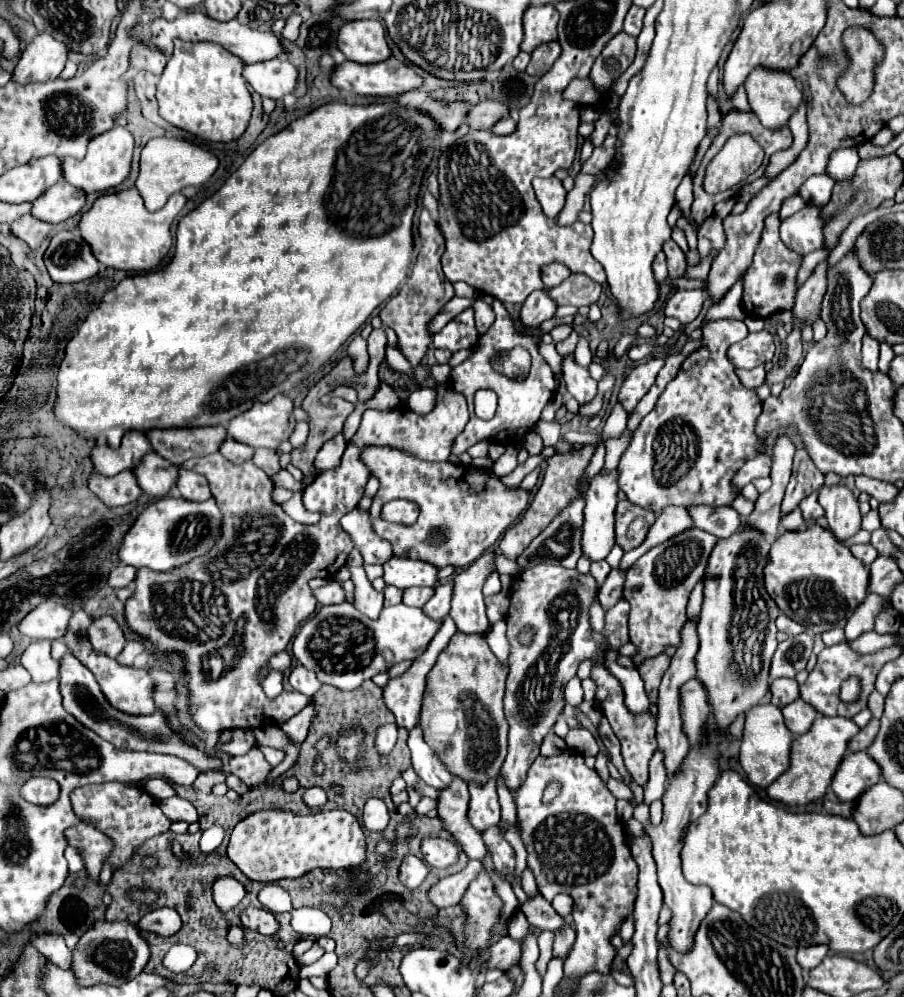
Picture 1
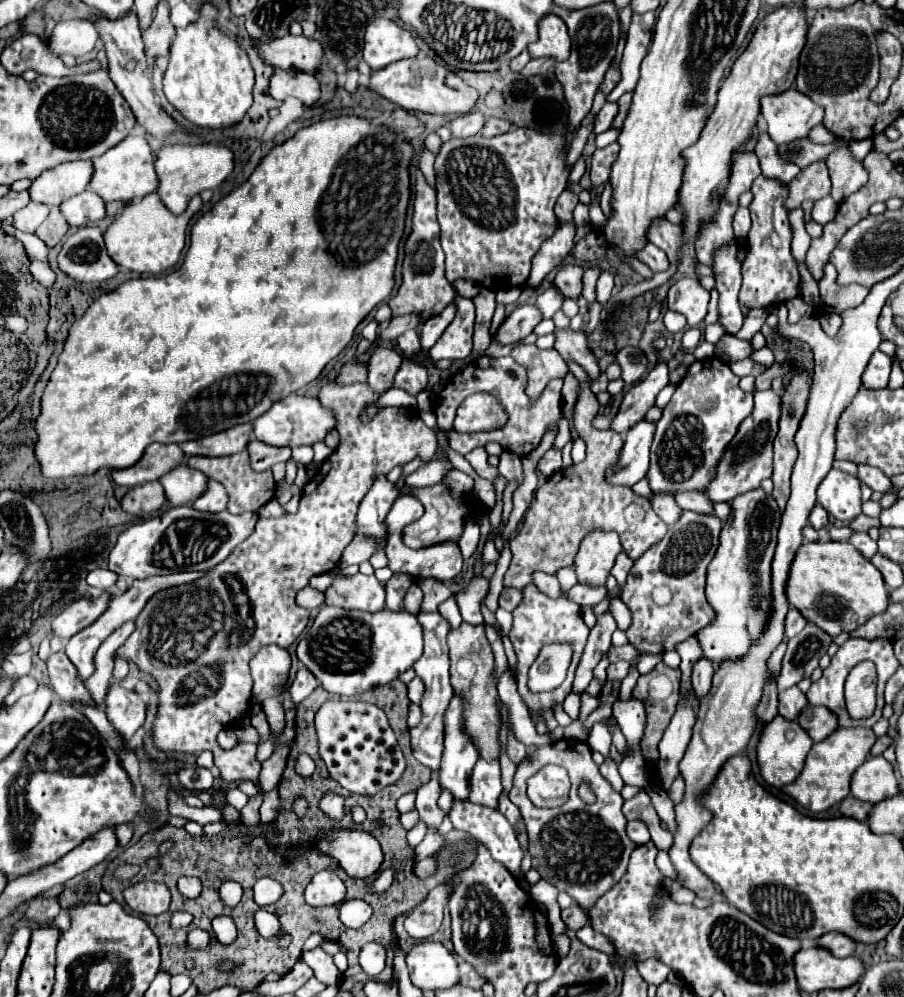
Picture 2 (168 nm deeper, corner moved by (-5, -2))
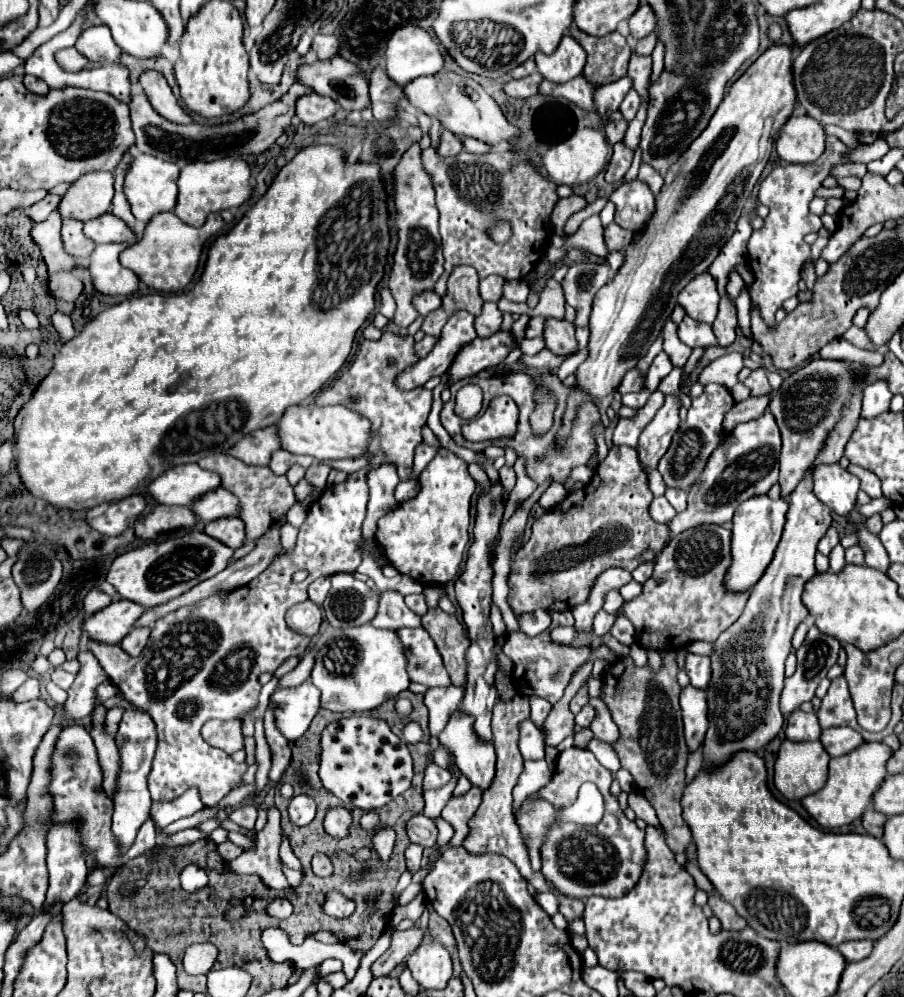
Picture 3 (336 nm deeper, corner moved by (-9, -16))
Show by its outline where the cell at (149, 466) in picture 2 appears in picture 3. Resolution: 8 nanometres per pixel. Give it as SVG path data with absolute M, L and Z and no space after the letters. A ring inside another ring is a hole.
M182 464L158 476L158 480L150 484L148 494L160 504L190 506L194 500L202 498L206 492L212 492L220 484L222 478L216 472L202 470L198 464Z

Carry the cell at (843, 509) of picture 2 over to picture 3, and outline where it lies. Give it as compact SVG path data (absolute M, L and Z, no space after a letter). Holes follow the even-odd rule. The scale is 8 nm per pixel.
M818 464L812 468L814 492L820 502L840 516L852 512L856 504L856 494L860 490L860 480L844 470L840 464Z

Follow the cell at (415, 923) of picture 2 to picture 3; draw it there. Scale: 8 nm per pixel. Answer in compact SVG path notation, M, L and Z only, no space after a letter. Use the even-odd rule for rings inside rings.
M410 928L410 930L394 930L390 948L370 966L372 976L388 976L406 956L414 952L414 948L420 946L422 938L426 936L424 928Z

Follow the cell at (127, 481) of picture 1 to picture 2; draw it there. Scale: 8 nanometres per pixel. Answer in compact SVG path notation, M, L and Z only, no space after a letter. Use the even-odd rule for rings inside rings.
M146 482L144 486L130 488L122 498L122 510L130 514L148 514L164 504L164 490L160 482Z

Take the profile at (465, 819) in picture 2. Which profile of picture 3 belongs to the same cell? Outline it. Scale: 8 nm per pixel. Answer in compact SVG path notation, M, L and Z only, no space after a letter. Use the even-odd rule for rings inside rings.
M470 788L466 794L462 796L450 796L448 804L442 810L442 818L446 822L450 822L456 830L454 838L450 840L452 846L462 846L464 838L468 836L468 820L474 816L476 808L480 806L480 788Z

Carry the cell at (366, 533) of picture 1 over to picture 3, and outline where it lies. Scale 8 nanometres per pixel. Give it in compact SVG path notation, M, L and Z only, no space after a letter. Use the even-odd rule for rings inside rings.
M382 464L380 468L372 468L372 472L368 472L370 502L368 502L368 514L364 520L364 528L362 528L362 534L366 538L374 538L378 518L396 506L394 488L398 482L400 478L398 478L396 466L392 464Z

